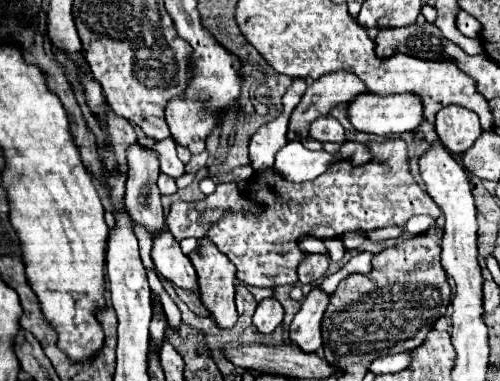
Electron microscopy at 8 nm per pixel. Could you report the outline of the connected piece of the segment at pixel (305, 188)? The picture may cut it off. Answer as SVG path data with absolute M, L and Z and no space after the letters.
M391 138L383 144L371 142L369 146L375 152L375 160L371 164L363 164L359 168L351 168L351 164L333 164L323 176L313 182L295 184L285 180L277 170L255 172L245 188L245 196L261 206L259 214L251 214L247 210L241 212L225 212L207 232L207 238L235 264L237 278L247 286L259 288L277 288L283 284L297 282L297 266L305 260L305 252L299 248L299 238L341 238L347 232L371 232L383 226L405 226L405 222L415 214L427 214L439 218L439 206L425 194L409 174L407 164L407 146L399 138Z

